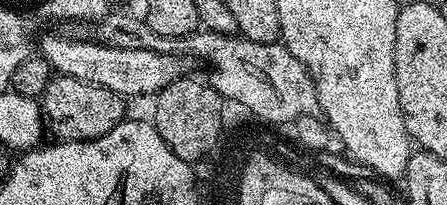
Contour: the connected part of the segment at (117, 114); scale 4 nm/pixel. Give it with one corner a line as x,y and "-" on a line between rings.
51,75
48,86
41,94
40,103
42,106
42,119
45,127
48,129
51,137
63,140
91,140
92,138
100,138
104,134
108,134
108,130
112,130
127,115
126,104
119,93
101,88
95,84
88,82
80,82
80,78
72,78
71,76

